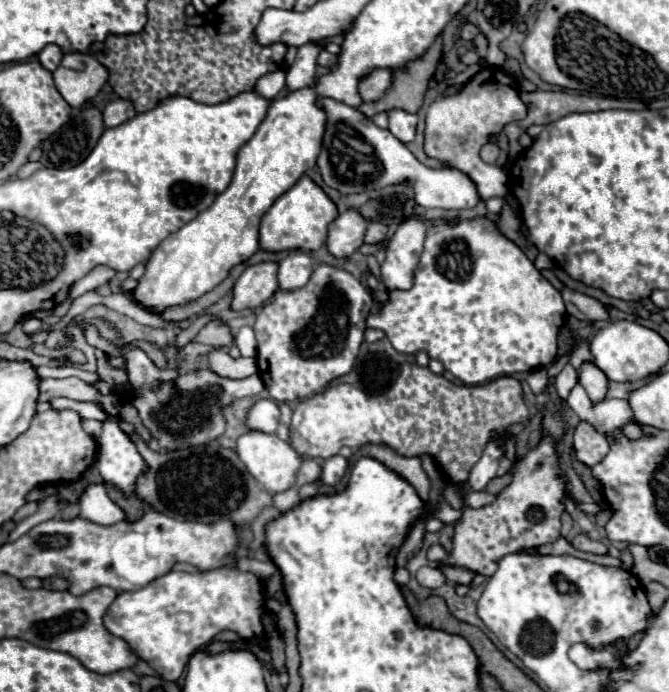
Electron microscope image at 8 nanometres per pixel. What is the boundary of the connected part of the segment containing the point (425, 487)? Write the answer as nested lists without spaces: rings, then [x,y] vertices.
[[[374,444],[362,446],[360,456],[372,456],[374,460],[380,460],[386,468],[392,468],[398,476],[404,476],[404,480],[408,480],[408,484],[412,484],[416,488],[416,492],[422,500],[428,500],[430,482],[422,470],[420,458],[404,458],[386,446],[374,446]]]

